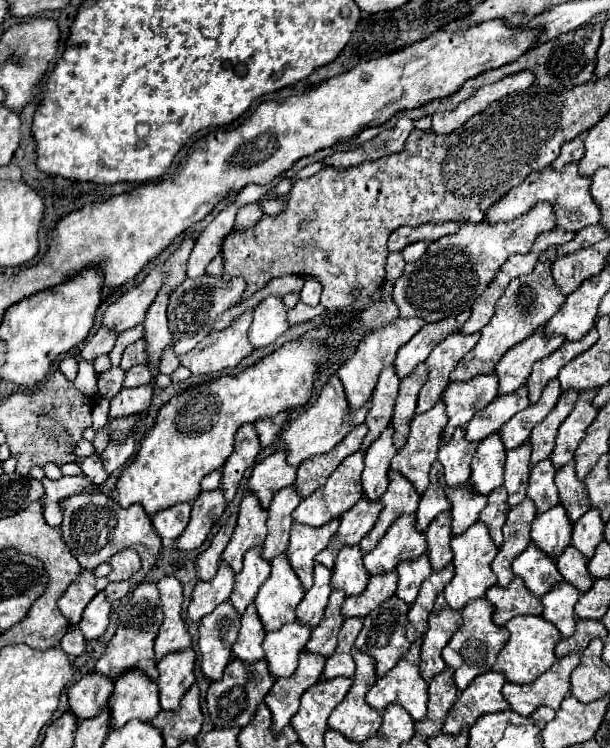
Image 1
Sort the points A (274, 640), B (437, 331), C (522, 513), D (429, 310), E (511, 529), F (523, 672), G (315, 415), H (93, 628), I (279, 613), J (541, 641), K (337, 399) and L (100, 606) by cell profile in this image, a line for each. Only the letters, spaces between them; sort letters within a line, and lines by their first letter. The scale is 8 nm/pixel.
A
B
C E
D
F J
G K
H L
I

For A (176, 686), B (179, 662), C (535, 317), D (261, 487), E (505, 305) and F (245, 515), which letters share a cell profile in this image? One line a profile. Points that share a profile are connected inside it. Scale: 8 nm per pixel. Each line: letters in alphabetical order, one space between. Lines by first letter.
A B
C E
D
F

